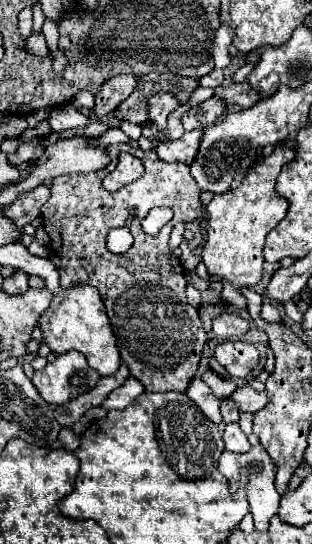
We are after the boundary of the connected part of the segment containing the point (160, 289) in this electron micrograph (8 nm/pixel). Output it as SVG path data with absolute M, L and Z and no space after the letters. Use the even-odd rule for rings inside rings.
M110 144L106 154L112 158L108 170L58 176L50 186L50 200L42 206L42 222L50 236L50 248L60 256L60 286L66 288L82 282L100 290L122 362L144 384L146 392L184 392L194 378L208 334L198 310L186 302L184 290L188 282L180 260L168 248L168 238L178 222L194 222L202 214L200 188L186 164L162 162L154 150ZM118 152L130 152L140 158L144 176L118 192L106 192L102 178L114 168ZM154 206L172 208L174 218L158 236L148 236L142 232L140 222ZM128 220L134 244L124 254L112 254L106 248L106 236L112 228L128 224Z

